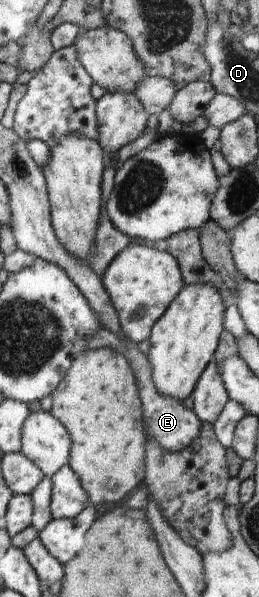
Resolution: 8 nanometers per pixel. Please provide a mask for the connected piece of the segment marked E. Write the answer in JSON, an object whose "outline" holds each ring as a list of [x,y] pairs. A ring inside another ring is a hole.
{"outline":[[[100,328],[90,339],[88,339],[88,349],[99,349],[100,347],[110,347],[122,353],[132,367],[135,374],[135,383],[137,391],[143,404],[143,422],[146,434],[154,439],[164,450],[179,451],[186,445],[192,442],[192,439],[198,437],[201,427],[201,420],[198,415],[192,410],[183,406],[183,403],[178,399],[173,399],[168,395],[160,394],[157,391],[154,379],[152,378],[152,367],[148,355],[140,351],[138,343],[132,342],[126,337],[114,334],[108,329]]]}

